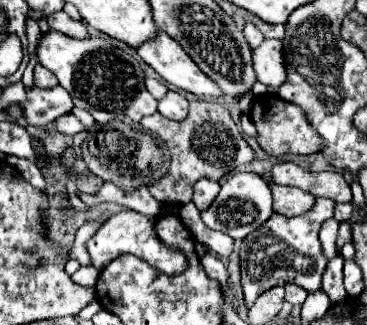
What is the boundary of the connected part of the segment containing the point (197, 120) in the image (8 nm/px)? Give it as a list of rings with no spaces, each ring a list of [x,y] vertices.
[[[192,101],[190,113],[184,121],[166,119],[156,111],[154,115],[144,117],[140,127],[156,135],[166,145],[170,155],[170,169],[162,177],[148,183],[148,191],[160,203],[188,203],[192,199],[192,187],[198,179],[208,177],[220,181],[226,173],[238,169],[240,165],[250,165],[256,159],[256,151],[240,137],[232,115],[216,101]]]

